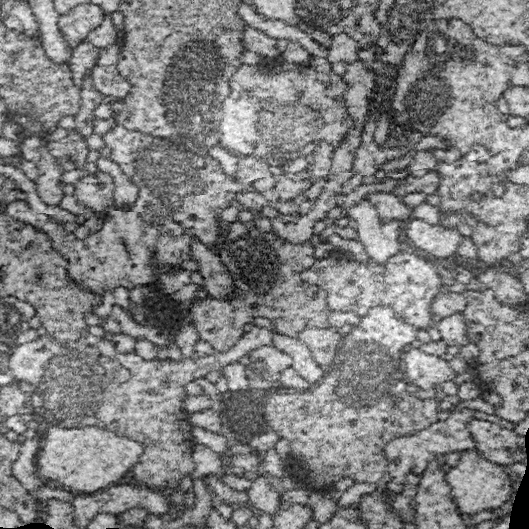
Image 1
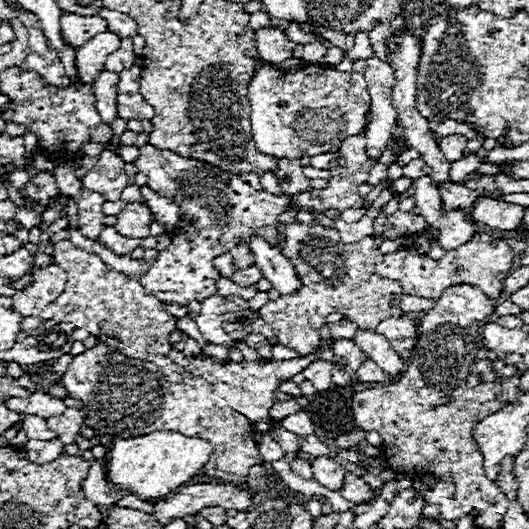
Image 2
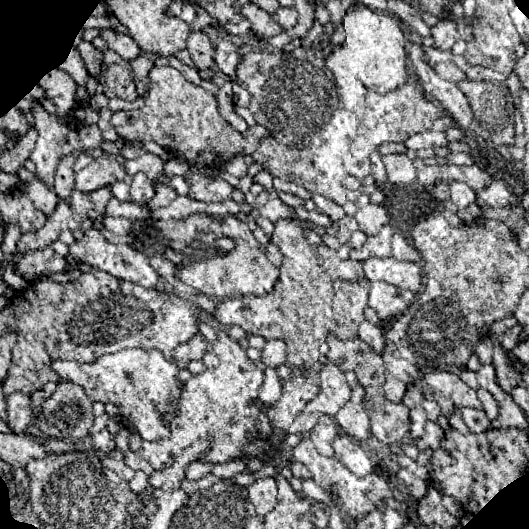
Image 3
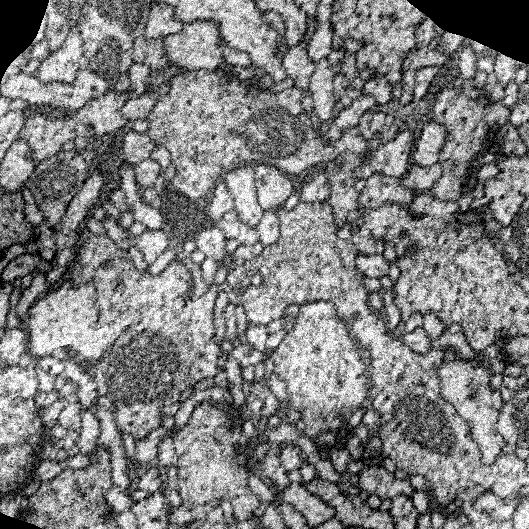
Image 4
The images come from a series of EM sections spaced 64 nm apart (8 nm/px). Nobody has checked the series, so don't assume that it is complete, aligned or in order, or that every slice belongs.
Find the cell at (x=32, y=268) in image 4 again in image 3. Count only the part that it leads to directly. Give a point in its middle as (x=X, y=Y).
(x=445, y=32)

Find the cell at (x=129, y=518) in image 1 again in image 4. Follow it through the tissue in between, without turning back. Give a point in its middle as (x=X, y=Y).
(x=45, y=243)

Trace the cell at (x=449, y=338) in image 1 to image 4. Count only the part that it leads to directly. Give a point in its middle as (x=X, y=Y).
(x=380, y=90)

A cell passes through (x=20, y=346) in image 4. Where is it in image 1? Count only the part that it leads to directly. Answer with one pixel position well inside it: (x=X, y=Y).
(x=23, y=469)

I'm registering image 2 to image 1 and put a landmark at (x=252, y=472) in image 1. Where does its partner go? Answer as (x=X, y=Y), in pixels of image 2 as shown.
(x=321, y=456)

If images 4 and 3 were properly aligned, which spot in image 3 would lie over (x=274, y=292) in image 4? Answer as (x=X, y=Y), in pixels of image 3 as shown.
(x=299, y=249)

